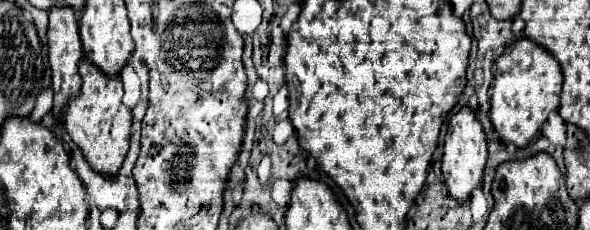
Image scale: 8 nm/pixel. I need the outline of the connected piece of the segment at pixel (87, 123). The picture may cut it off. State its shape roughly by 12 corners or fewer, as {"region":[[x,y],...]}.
{"region":[[80,61],[64,127],[96,173],[116,177],[132,113],[120,77]]}

